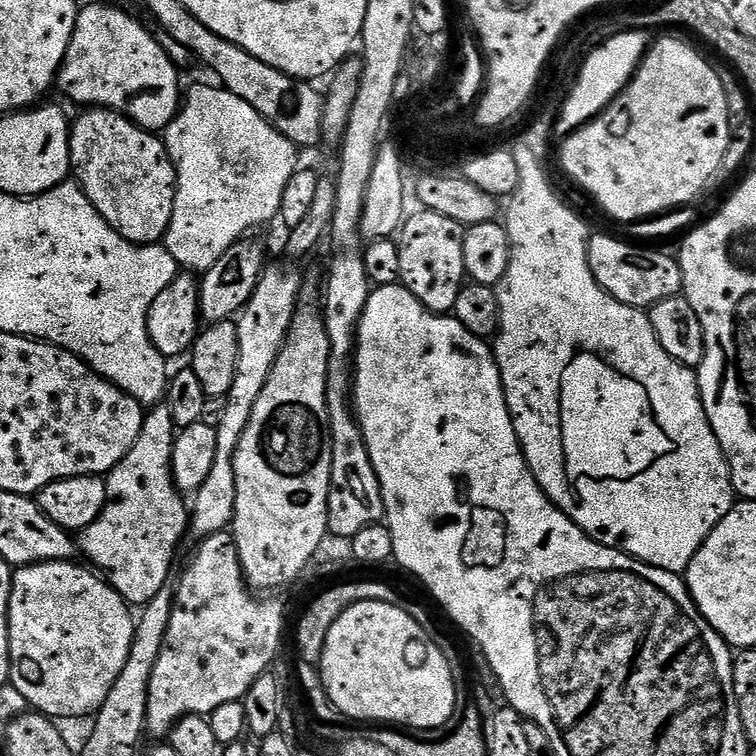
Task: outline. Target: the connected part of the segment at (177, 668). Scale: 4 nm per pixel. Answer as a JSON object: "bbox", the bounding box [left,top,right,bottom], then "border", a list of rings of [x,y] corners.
{"bbox":[146,531,284,737],"border":[[[231,531],[205,536],[197,544],[200,545],[197,546],[192,561],[185,566],[184,573],[180,576],[180,585],[175,585],[176,597],[172,603],[166,642],[162,642],[162,654],[158,654],[158,666],[154,666],[154,674],[150,678],[146,725],[149,737],[167,737],[182,718],[209,717],[214,710],[218,710],[218,706],[226,702],[243,701],[256,679],[273,667],[272,659],[279,654],[280,639],[284,636],[283,610],[276,604],[259,600],[256,597],[259,595],[250,591]]]}

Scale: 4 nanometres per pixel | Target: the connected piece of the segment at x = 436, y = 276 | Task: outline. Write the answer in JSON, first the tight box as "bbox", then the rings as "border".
{"bbox":[397,211,466,314],"border":[[[417,211],[405,219],[398,233],[397,250],[401,271],[399,283],[431,312],[448,314],[455,309],[458,294],[466,283],[462,258],[466,228],[465,225],[454,222],[454,218],[446,218],[443,214]]]}

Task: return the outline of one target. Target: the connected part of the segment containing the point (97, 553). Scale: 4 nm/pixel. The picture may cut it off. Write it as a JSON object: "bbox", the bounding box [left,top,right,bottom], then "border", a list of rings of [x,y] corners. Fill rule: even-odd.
{"bbox":[78,403,190,606],"border":[[[167,403],[155,405],[145,415],[140,437],[126,458],[107,473],[108,503],[102,514],[98,514],[98,518],[78,536],[83,559],[103,573],[130,606],[148,604],[158,590],[169,583],[176,547],[190,528],[189,505],[176,489],[172,477],[172,451],[177,431]]]}

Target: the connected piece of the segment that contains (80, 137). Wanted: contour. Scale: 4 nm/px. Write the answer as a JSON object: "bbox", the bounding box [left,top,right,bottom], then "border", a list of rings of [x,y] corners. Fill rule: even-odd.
{"bbox":[68,107,176,244],"border":[[[89,107],[81,112],[84,113],[77,120],[71,121],[68,138],[75,183],[80,185],[86,198],[90,198],[98,214],[102,214],[111,228],[122,234],[122,238],[132,244],[161,243],[174,214],[176,197],[176,171],[163,139],[157,133],[138,127],[120,112],[112,112],[108,108]]]}

